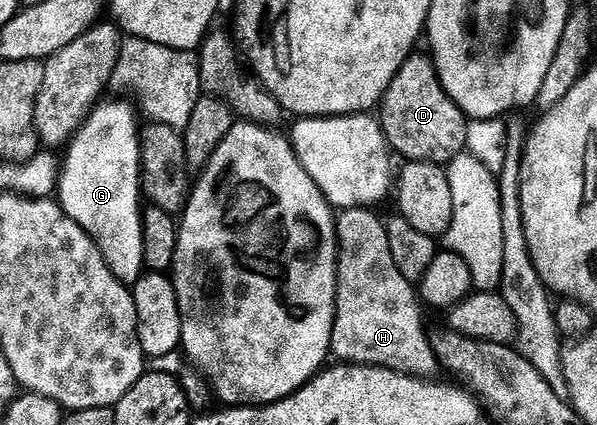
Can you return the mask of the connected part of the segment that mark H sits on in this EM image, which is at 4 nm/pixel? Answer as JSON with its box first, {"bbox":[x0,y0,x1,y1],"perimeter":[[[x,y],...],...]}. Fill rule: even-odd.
{"bbox":[331,207,438,378],"perimeter":[[[371,207],[354,208],[341,211],[336,216],[336,246],[338,255],[336,258],[336,321],[332,327],[332,350],[331,355],[337,356],[337,361],[346,364],[373,364],[375,368],[389,368],[395,372],[401,372],[403,376],[419,376],[428,378],[433,375],[432,371],[437,371],[438,361],[436,359],[436,349],[433,341],[428,340],[428,332],[424,329],[424,316],[420,313],[422,309],[422,301],[418,295],[417,289],[414,287],[413,281],[402,278],[402,270],[398,270],[398,266],[394,266],[394,254],[390,254],[390,238],[386,238],[386,223],[383,219],[379,220],[375,216],[376,213]]]}

